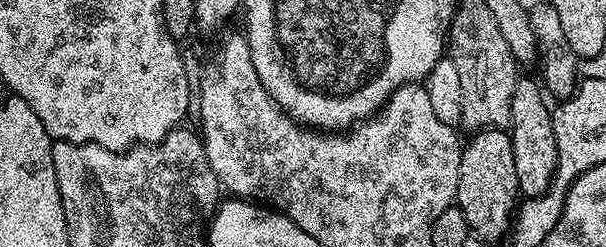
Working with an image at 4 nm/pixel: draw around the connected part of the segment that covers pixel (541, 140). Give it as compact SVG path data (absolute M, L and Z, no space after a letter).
M521 78L511 99L509 135L513 146L513 166L517 166L517 186L524 197L545 195L557 170L557 138L553 138L552 105L538 83Z

